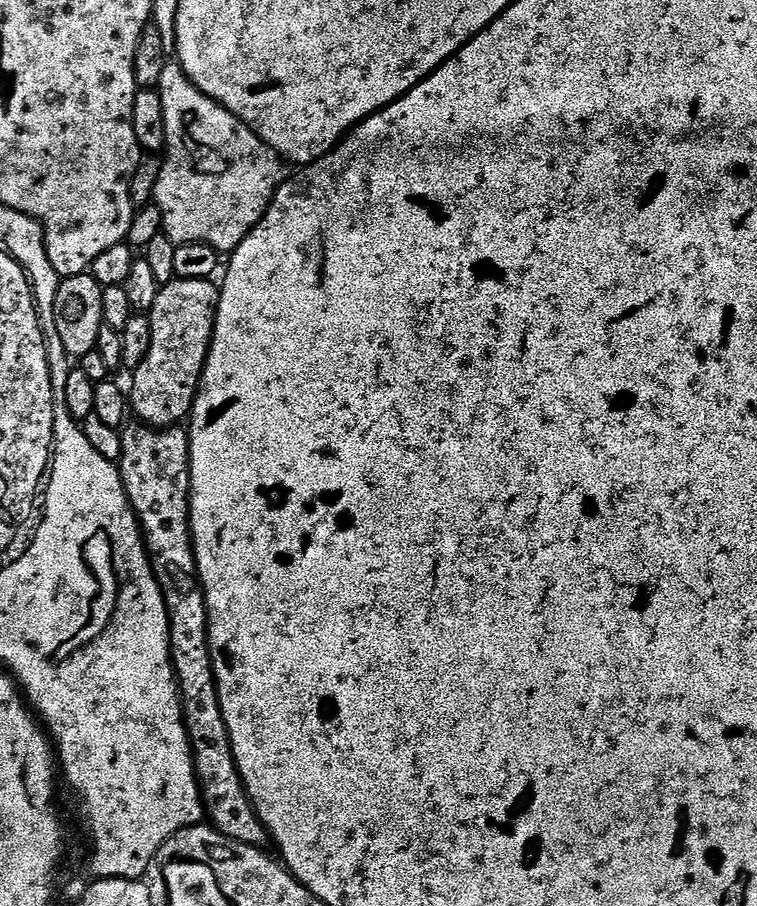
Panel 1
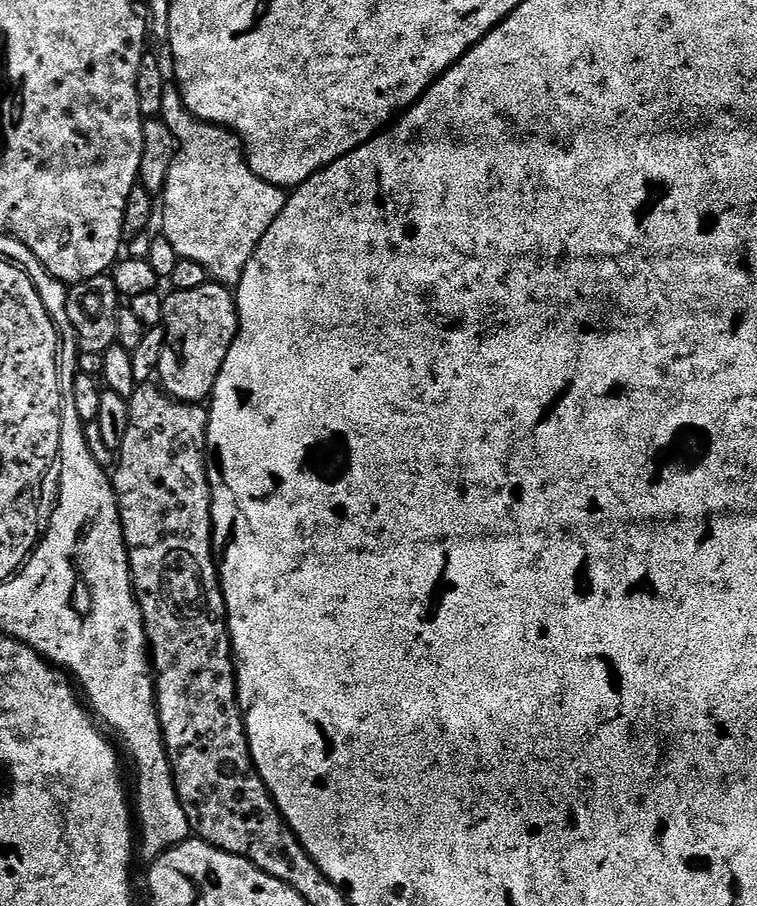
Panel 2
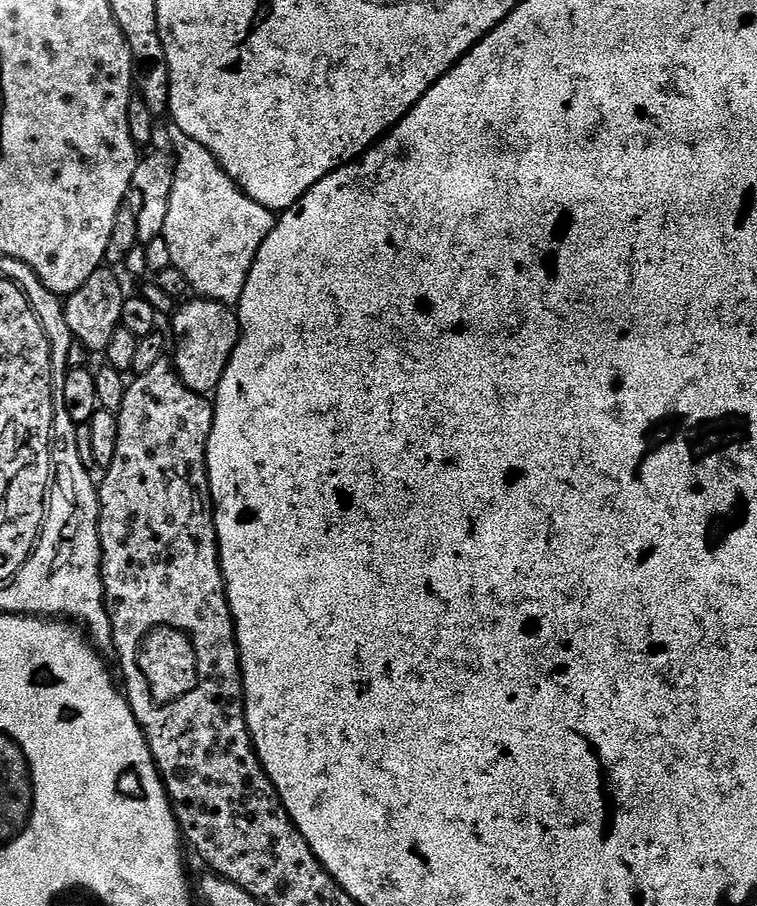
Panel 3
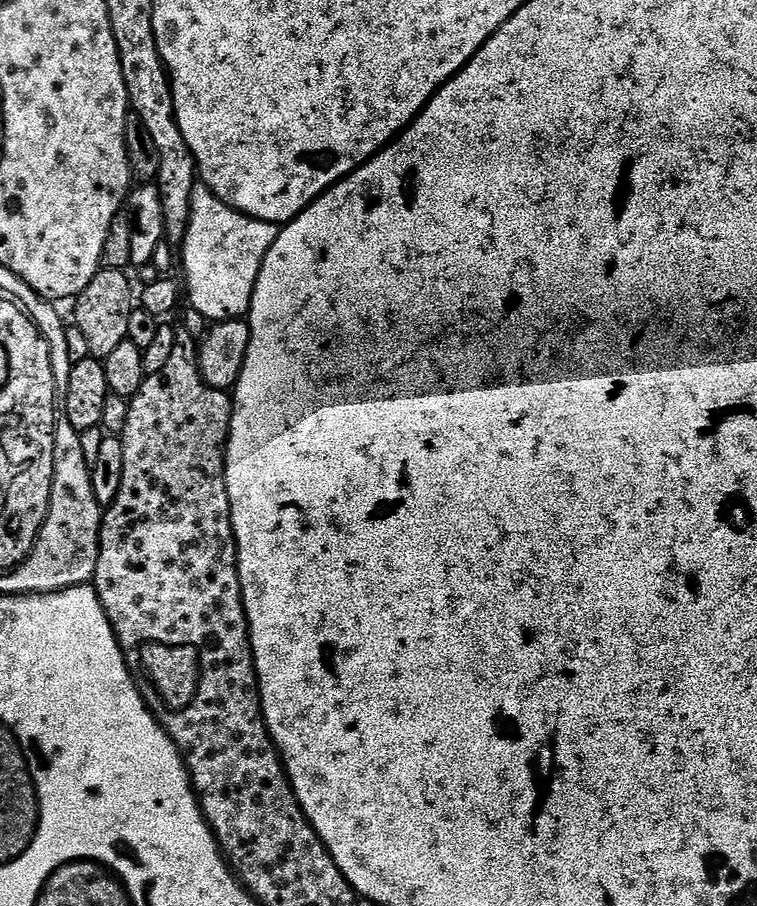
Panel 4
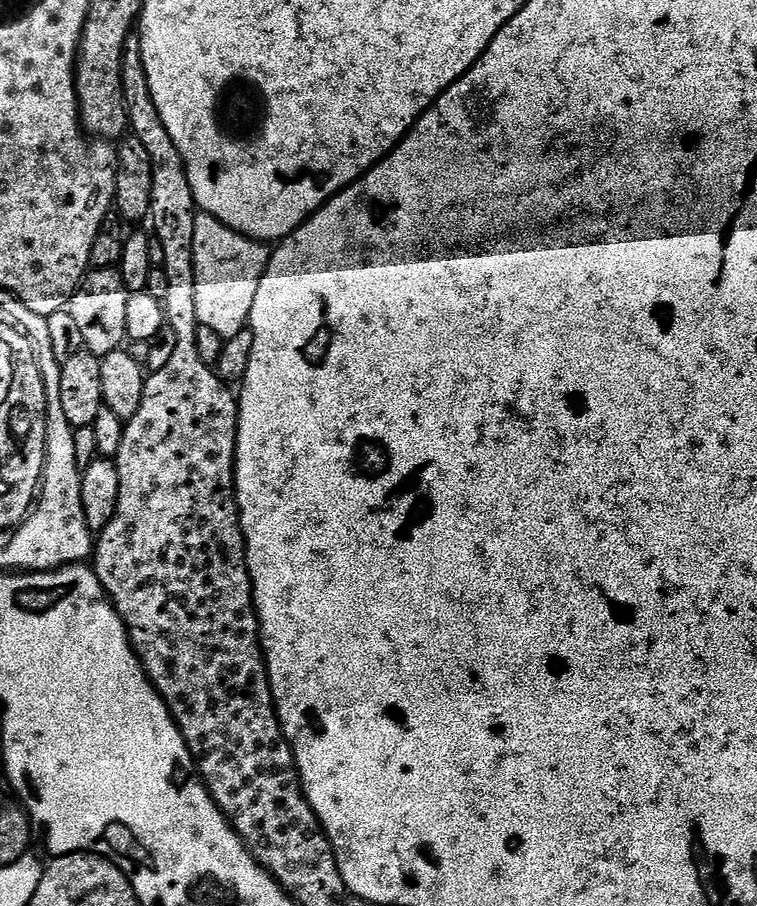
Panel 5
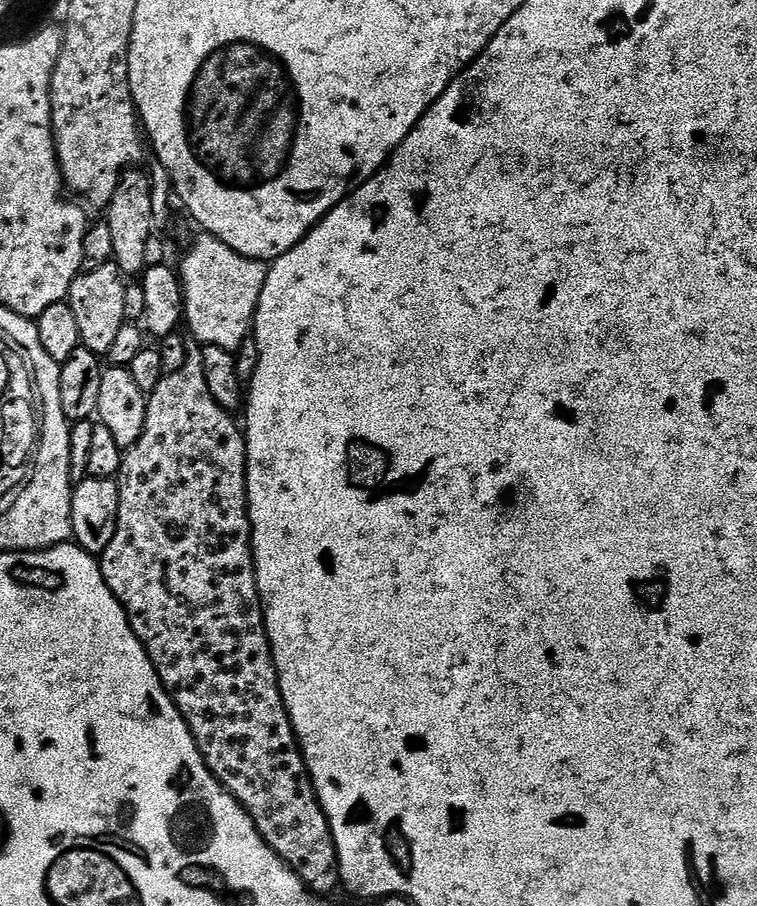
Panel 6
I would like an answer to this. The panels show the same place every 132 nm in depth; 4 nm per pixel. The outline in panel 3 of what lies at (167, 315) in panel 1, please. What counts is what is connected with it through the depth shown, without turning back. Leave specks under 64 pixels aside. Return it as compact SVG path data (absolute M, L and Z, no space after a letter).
M192 298L184 303L175 309L170 320L176 331L174 371L187 388L200 396L208 396L220 387L228 364L240 344L240 317L229 305L219 304L217 300Z

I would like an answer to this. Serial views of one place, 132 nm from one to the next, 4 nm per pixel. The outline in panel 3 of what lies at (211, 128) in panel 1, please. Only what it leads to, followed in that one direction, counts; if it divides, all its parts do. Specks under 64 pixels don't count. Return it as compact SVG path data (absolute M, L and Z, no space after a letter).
M178 127L171 131L176 177L170 190L163 238L170 248L172 267L183 274L197 297L235 305L244 292L260 247L274 230L277 217L246 195L202 142L194 142L194 138L182 134Z

